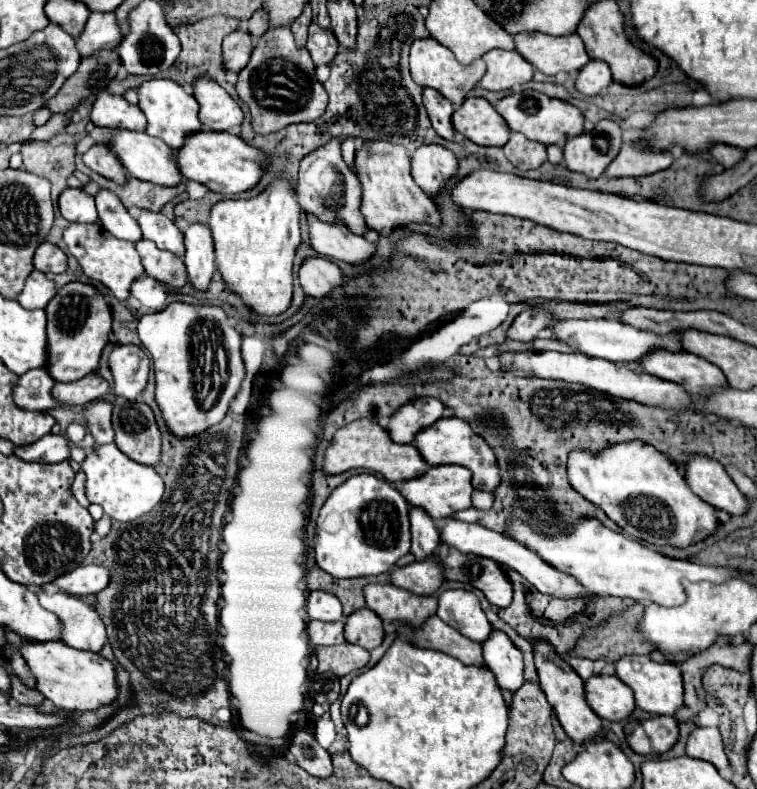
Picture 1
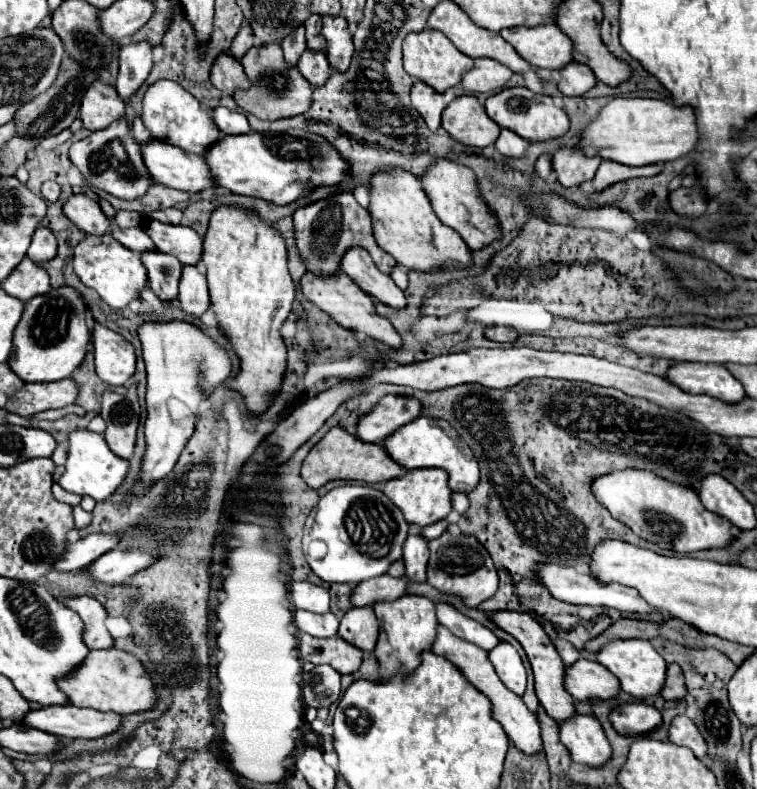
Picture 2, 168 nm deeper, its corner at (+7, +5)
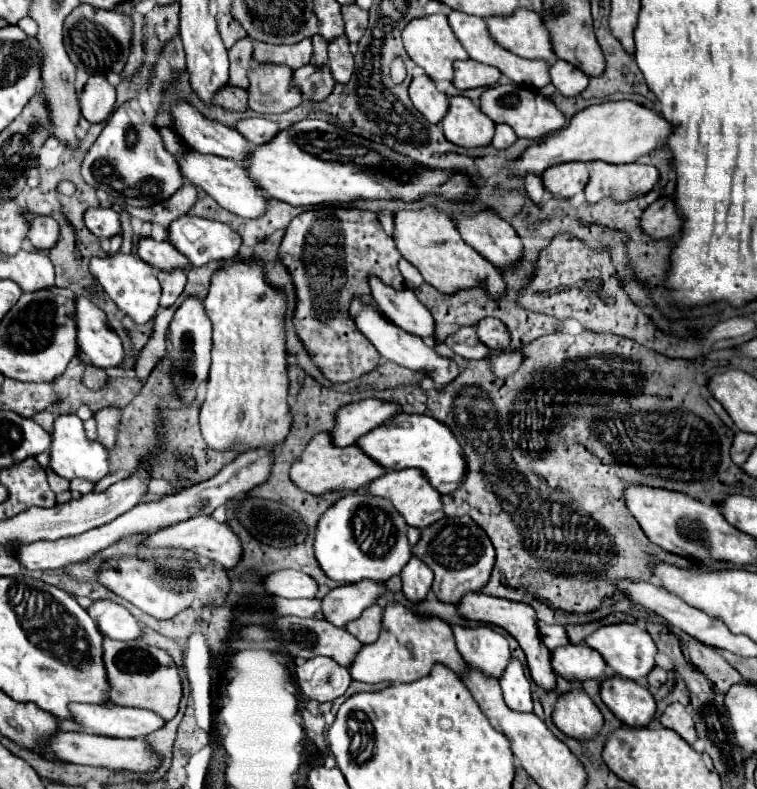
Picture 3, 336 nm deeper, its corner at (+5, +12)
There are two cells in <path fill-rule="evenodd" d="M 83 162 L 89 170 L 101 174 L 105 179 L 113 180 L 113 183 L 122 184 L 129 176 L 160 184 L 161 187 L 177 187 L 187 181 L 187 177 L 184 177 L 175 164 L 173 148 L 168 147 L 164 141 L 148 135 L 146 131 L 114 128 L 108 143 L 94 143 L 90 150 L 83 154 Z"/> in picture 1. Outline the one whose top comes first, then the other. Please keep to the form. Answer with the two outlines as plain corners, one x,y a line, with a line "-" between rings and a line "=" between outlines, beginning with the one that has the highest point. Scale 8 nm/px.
114,128
114,133
108,140
110,152
115,153
124,172
133,178
148,181
148,183
160,184
161,187
177,187
185,183
187,177
179,171
175,164
175,153
160,139
153,138
146,131
135,132
124,128
=
94,143
90,150
83,154
83,162
89,170
101,174
105,179
113,180
113,183
122,184
129,178
115,153
110,152
108,143

